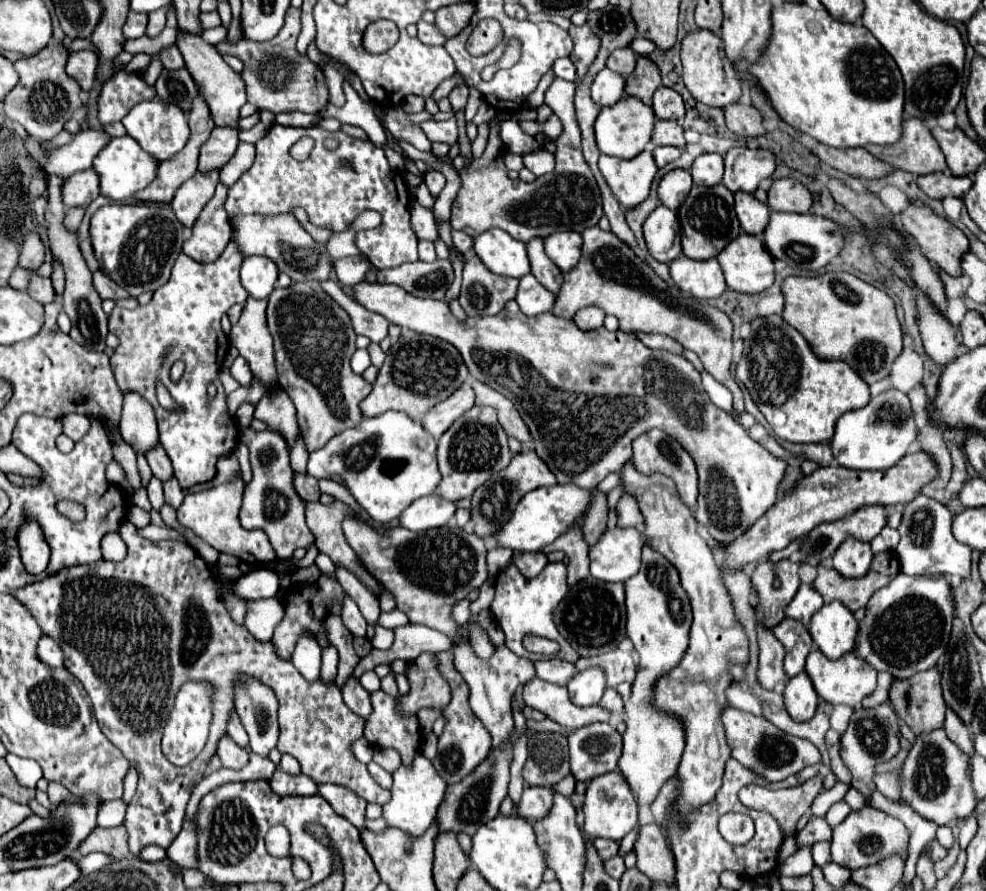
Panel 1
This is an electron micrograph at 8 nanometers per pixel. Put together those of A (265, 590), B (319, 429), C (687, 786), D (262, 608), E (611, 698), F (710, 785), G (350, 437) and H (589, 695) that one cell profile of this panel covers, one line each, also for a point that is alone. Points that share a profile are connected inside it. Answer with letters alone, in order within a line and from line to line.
A
B
C F
D
E
G
H

